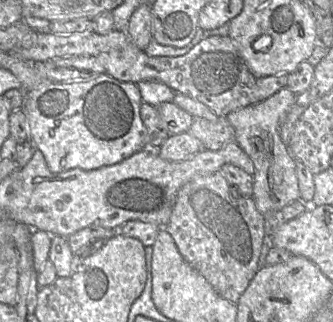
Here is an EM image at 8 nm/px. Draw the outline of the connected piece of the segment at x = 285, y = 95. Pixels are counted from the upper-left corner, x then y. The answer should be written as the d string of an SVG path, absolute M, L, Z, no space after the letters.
M285 87L260 103L238 109L226 116L234 128L236 143L253 161L252 197L257 209L264 215L300 199L295 159L280 136L280 125L296 104L296 96Z

